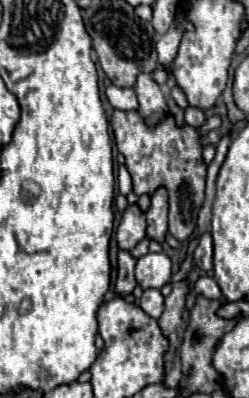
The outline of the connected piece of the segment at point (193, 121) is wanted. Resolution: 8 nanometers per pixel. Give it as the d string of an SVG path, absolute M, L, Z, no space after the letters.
M189 105L189 107L185 109L185 123L191 125L191 127L197 127L197 129L199 129L199 127L205 123L205 115L203 115L203 111L201 111L199 107L191 107L191 105Z

